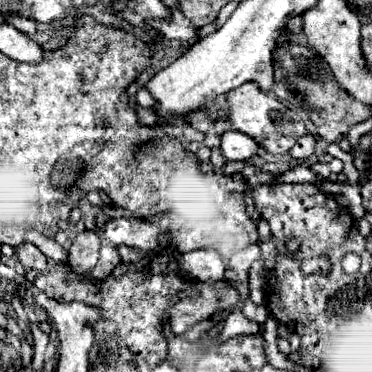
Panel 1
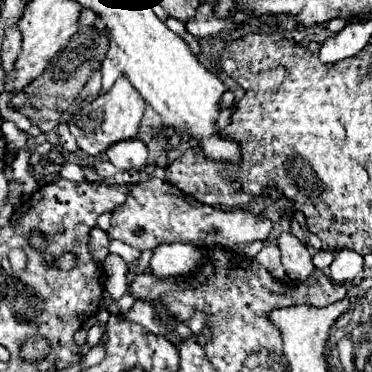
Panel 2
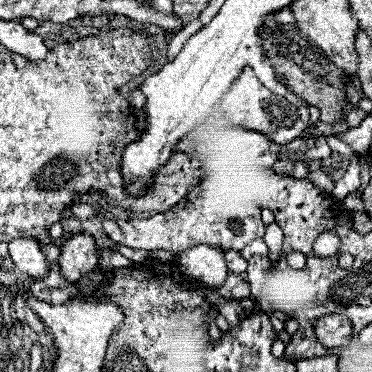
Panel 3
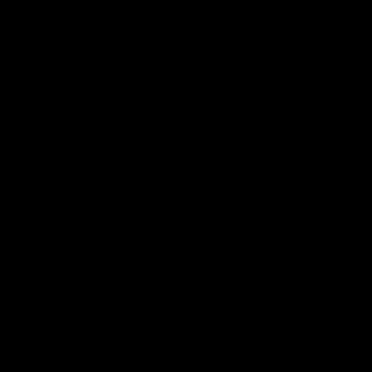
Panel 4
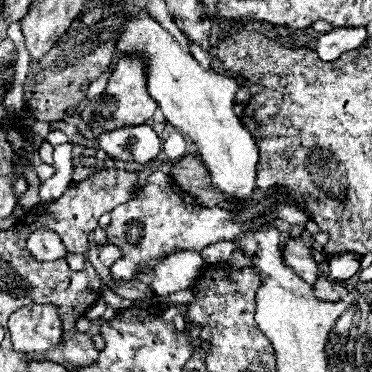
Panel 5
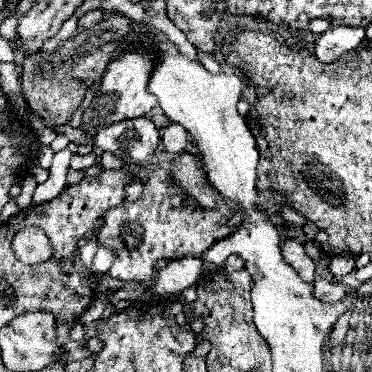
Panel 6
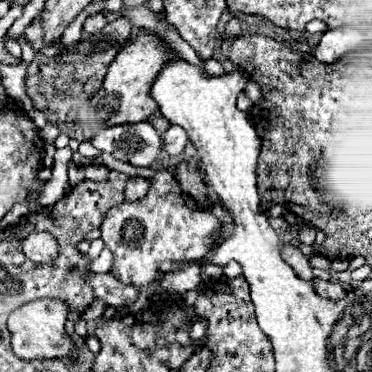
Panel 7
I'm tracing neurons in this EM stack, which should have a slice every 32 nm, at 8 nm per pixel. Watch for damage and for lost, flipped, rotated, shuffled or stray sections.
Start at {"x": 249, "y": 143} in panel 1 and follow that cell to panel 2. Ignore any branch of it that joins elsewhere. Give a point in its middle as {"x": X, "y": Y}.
{"x": 132, "y": 155}

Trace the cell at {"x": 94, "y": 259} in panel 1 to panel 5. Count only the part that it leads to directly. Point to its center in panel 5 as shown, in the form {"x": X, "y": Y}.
{"x": 296, "y": 253}

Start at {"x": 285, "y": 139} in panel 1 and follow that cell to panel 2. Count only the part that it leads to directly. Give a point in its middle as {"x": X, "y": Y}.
{"x": 120, "y": 115}

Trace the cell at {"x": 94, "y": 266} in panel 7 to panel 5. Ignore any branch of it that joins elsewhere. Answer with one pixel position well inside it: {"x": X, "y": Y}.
{"x": 109, "y": 254}

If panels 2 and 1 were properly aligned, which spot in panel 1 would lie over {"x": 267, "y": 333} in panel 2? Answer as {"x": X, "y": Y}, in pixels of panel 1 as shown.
{"x": 109, "y": 327}

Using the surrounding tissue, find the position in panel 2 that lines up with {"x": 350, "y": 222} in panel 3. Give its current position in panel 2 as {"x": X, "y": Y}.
{"x": 15, "y": 214}

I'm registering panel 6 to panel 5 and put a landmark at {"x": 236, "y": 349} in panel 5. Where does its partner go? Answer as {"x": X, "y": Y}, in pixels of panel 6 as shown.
{"x": 235, "y": 349}

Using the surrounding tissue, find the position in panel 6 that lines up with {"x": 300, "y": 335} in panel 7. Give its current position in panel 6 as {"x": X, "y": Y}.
{"x": 298, "y": 341}

